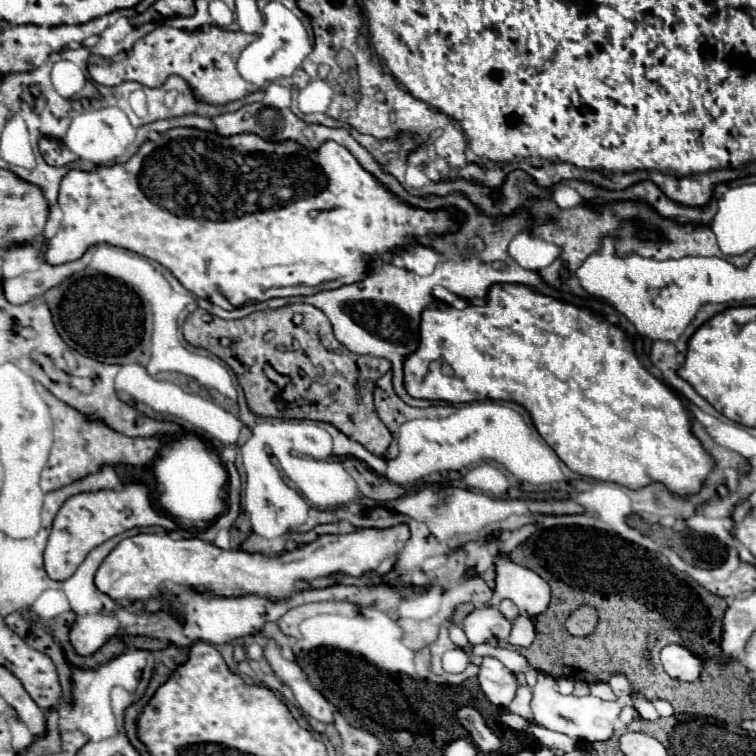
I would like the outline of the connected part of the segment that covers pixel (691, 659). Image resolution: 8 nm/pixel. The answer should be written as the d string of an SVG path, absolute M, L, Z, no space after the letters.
M681 645L663 647L661 663L663 663L665 671L673 679L679 679L679 681L695 681L695 679L699 679L701 665L703 665L703 661L697 655L689 653Z

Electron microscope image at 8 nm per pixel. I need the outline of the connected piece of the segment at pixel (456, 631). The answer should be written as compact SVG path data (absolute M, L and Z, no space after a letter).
M449 621L449 637L451 637L451 641L453 641L457 647L461 647L461 649L471 647L469 639L465 637L463 627L461 627L461 625L457 625L457 623L453 623L453 621Z

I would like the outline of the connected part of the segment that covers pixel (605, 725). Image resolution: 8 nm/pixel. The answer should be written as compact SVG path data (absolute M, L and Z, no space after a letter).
M539 673L537 677L537 685L533 687L533 701L531 701L531 711L533 711L533 719L535 723L557 731L557 733L565 733L569 735L573 741L589 745L593 741L605 741L613 735L619 711L623 705L631 705L631 699L619 699L619 701L603 701L599 697L587 695L587 697L573 697L573 695L561 695L555 691L555 685L551 681L549 675Z

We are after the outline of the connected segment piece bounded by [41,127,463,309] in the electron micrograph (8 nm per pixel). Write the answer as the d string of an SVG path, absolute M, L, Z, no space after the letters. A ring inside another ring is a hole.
M175 127L169 129L167 133L163 133L163 143L155 143L155 141L145 141L139 151L127 161L127 163L117 163L111 167L95 167L93 171L81 171L81 169L71 169L63 181L61 181L61 189L59 189L59 205L69 205L63 208L63 219L59 225L59 231L55 237L45 239L41 253L45 257L47 263L51 265L63 265L69 261L79 259L89 247L97 245L97 243L109 243L115 247L123 247L129 249L137 255L143 255L147 259L153 259L157 263L161 263L163 267L167 267L177 279L179 283L189 289L193 295L207 299L223 309L237 309L245 303L257 303L257 301L267 301L273 297L291 297L291 295L313 295L319 291L327 291L327 289L337 289L341 285L349 285L353 281L361 281L361 277L365 277L365 273L369 271L369 263L375 259L383 259L385 255L393 257L399 249L411 247L415 243L419 243L423 237L443 237L447 233L457 233L463 225L461 219L457 219L461 215L459 209L451 207L451 209L421 209L421 207L413 207L411 203L395 197L395 193L391 193L383 183L379 183L369 171L365 171L359 161L349 153L349 149L345 149L343 145L335 143L335 141L325 141L325 145L321 145L321 149L317 149L317 153L309 153L309 149L305 149L303 145L297 145L297 141L265 141L263 137L257 137L255 133L241 133L241 135L233 135L233 137L221 137L219 133L209 133L209 131L201 131L201 129L193 129L193 127ZM311 209L319 209L321 213L313 219L309 217Z

